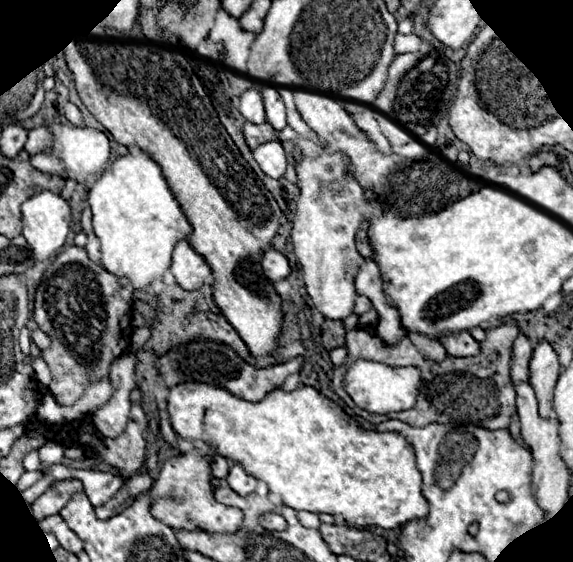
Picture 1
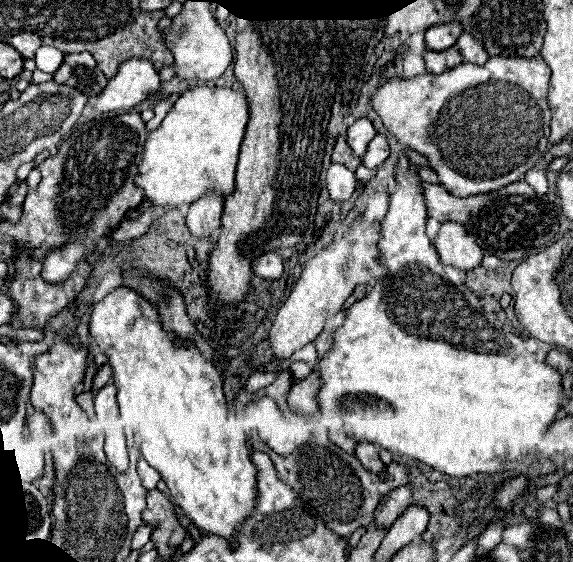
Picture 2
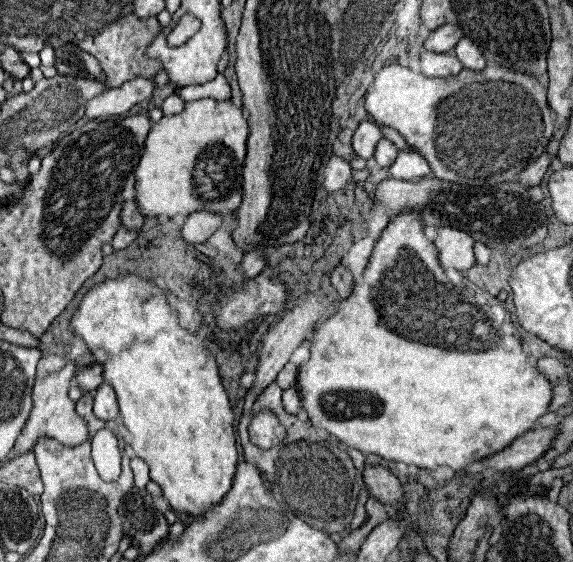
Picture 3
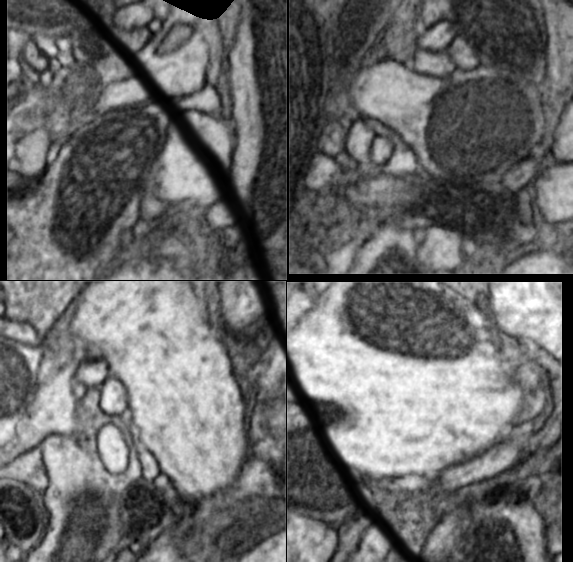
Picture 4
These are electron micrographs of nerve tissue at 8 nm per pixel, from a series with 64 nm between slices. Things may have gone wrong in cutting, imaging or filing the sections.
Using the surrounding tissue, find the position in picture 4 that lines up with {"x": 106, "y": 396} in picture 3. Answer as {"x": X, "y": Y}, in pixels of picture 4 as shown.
{"x": 113, "y": 390}

